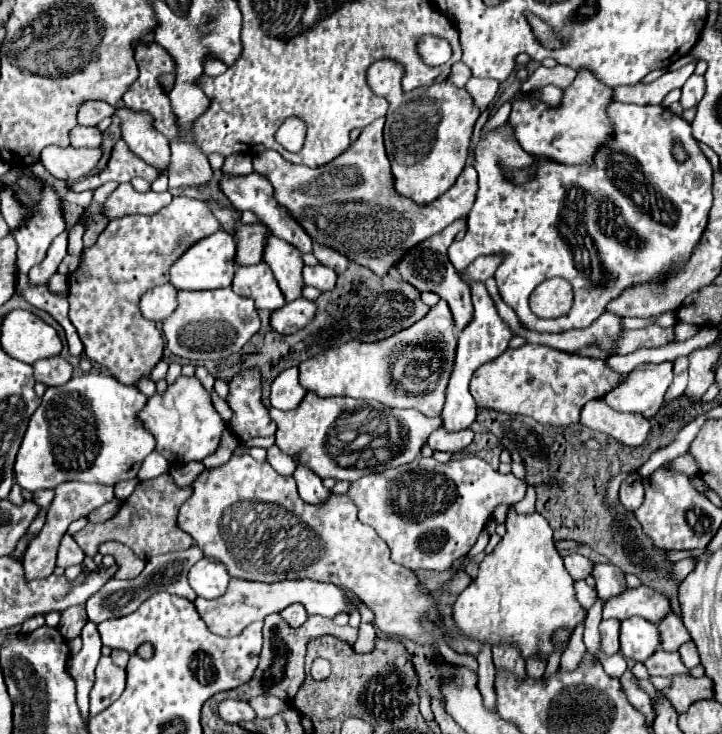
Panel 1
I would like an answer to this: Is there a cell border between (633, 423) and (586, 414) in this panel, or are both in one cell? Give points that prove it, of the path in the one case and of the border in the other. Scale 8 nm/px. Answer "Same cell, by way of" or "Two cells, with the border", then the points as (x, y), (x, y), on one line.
Same cell, by way of (610, 418)

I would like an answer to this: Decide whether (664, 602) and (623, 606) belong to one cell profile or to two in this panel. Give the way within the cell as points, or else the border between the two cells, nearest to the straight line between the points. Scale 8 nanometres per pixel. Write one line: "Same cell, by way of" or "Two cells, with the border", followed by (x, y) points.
Same cell, by way of (650, 603)

